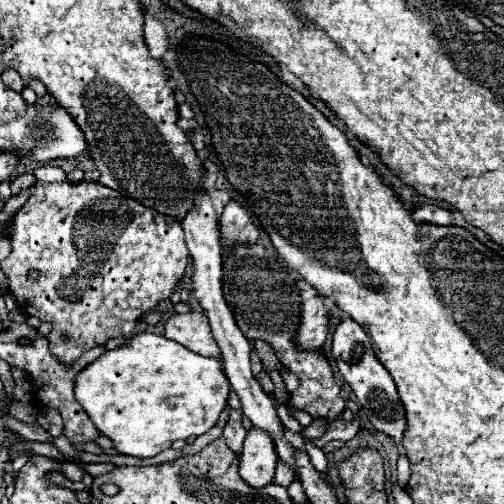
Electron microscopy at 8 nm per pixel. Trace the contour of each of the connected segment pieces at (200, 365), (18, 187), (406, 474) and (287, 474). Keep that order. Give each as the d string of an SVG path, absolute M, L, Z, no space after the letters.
M144 332L126 340L122 346L104 352L98 360L88 364L78 374L74 392L76 400L82 404L94 426L100 428L100 434L108 436L114 442L114 448L120 454L150 458L170 448L172 442L180 438L186 440L190 436L200 436L208 432L228 404L230 382L224 376L218 358L200 356L178 342Z
M20 174L20 176L16 176L14 178L14 182L12 182L12 194L20 194L22 190L26 190L26 188L30 188L32 184L36 182L36 178L34 178L34 174Z
M402 454L400 460L398 460L398 486L400 486L400 488L406 488L408 478L410 478L410 464L408 464L406 456Z
M286 462L278 464L278 468L276 468L276 478L274 478L274 482L286 488L286 486L288 486L288 484L292 482L292 478L294 478L294 472L292 472L292 468L290 468L290 466L286 466Z

